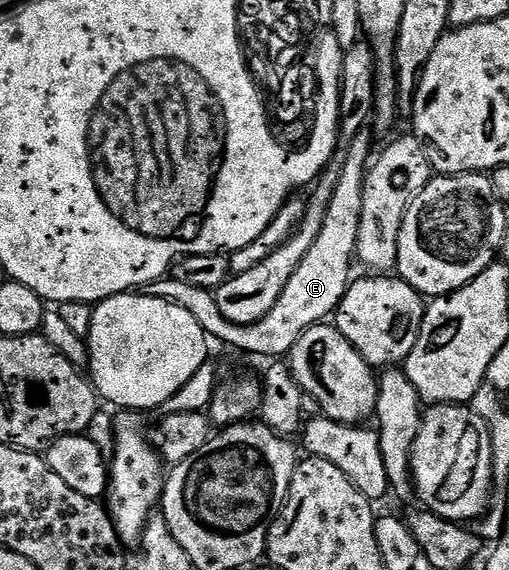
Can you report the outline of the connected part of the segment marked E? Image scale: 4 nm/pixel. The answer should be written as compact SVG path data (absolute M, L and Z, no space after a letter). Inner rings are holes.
M364 128L359 135L346 145L348 150L343 158L341 176L329 202L327 215L321 224L321 232L317 232L317 240L313 240L313 248L302 258L296 272L290 277L284 292L259 322L238 323L229 320L217 308L214 293L205 287L194 287L184 281L164 276L142 287L141 293L150 298L165 300L169 304L177 304L177 308L185 308L193 320L201 324L212 339L225 345L237 348L257 356L268 358L286 357L293 344L300 339L310 327L324 323L337 309L351 283L351 262L354 263L357 248L357 232L361 228L361 208L363 207L363 189L367 180L369 163L372 161L370 129ZM328 316L328 318L326 318Z

